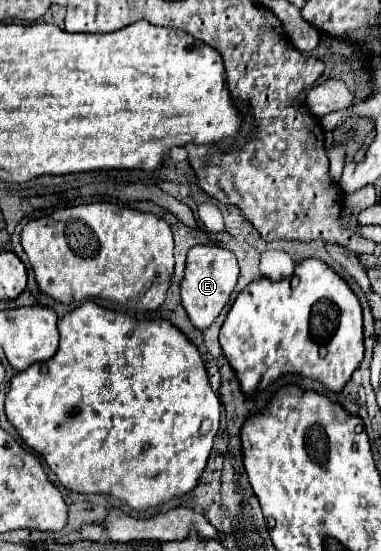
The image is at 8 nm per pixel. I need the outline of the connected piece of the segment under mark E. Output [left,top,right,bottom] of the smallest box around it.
[182,245,238,329]

